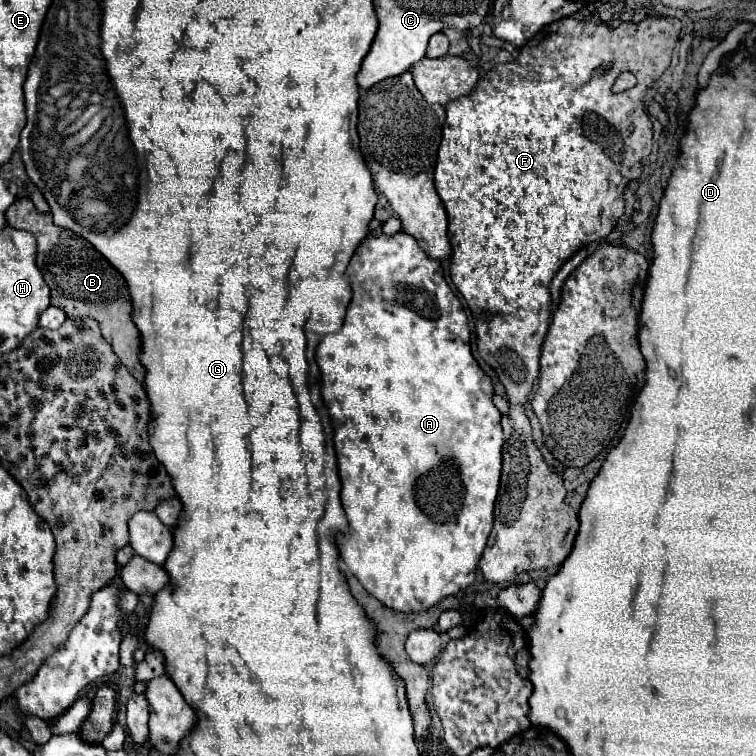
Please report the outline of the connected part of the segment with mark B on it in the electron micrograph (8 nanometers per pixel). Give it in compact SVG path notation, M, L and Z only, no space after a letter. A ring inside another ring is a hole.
M29 198L15 200L7 210L7 224L33 232L37 238L37 266L51 288L51 306L63 308L67 318L89 316L99 322L103 338L111 344L121 364L143 382L145 370L139 364L139 330L131 322L131 298L123 276L79 234L53 224L51 212L37 212Z

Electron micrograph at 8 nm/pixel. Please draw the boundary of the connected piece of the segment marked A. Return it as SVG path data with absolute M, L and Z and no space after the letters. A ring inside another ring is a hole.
M397 232L395 236L385 236L385 234L375 234L371 238L367 238L355 252L349 268L347 268L347 278L351 280L351 288L353 288L353 300L349 304L349 310L347 310L347 316L345 316L345 324L339 332L335 334L325 334L317 346L317 364L319 364L319 370L321 370L321 394L323 394L323 400L325 400L325 406L329 408L329 414L335 422L335 436L333 436L333 442L335 442L335 452L337 452L337 464L339 464L339 476L341 476L341 504L343 504L343 510L345 510L345 516L347 516L347 522L349 522L349 534L345 534L341 540L339 540L339 552L341 552L341 560L343 564L347 564L349 572L353 576L357 576L357 580L363 584L363 588L367 588L367 592L371 592L377 600L381 600L385 606L393 608L393 610L399 610L399 612L421 612L421 610L427 610L427 608L433 608L437 606L443 598L447 596L453 596L461 590L465 590L467 586L471 586L475 582L475 570L477 570L477 564L479 564L479 558L481 558L481 552L487 544L487 538L489 538L489 532L493 528L493 504L495 504L495 498L497 498L497 490L499 490L499 478L501 478L501 448L503 448L503 432L501 432L501 412L495 408L493 404L493 384L491 384L491 378L479 368L479 364L475 362L473 354L471 354L471 346L469 346L469 326L467 326L467 314L461 306L461 302L457 300L457 296L453 294L453 290L449 288L449 284L445 282L443 278L443 268L441 268L441 262L439 260L433 260L429 258L421 248L419 248L419 242L407 234L407 232ZM437 470L447 470L447 472L453 472L457 474L457 482L459 484L427 484L427 480L431 480L431 472L437 472Z

